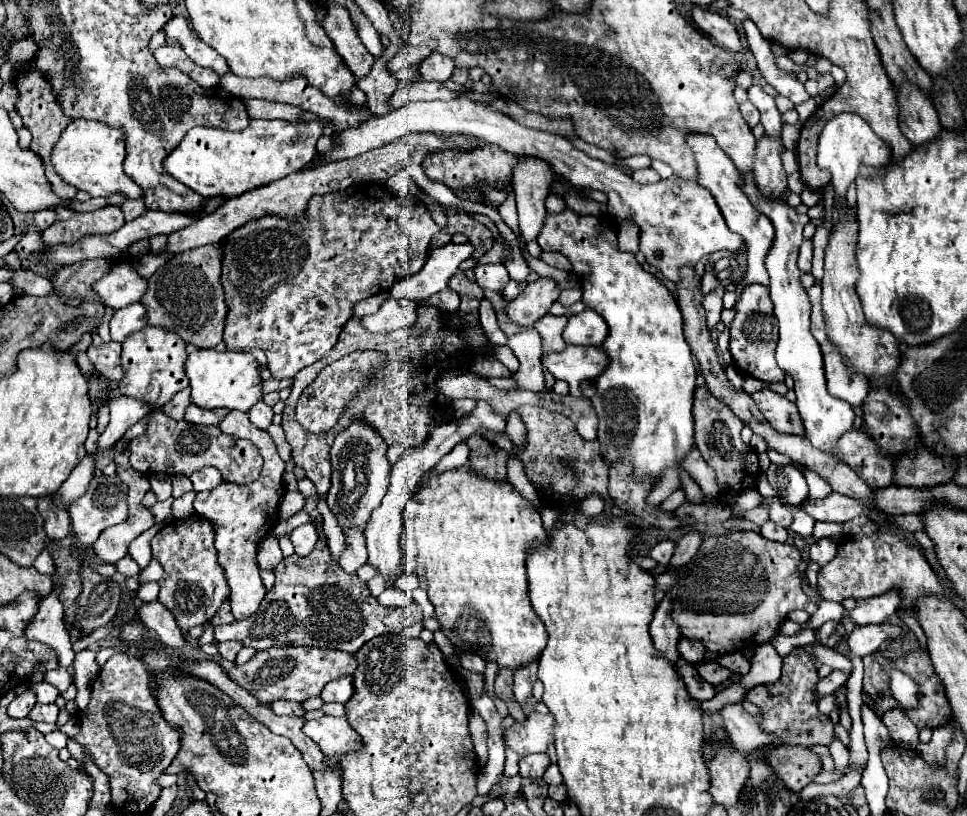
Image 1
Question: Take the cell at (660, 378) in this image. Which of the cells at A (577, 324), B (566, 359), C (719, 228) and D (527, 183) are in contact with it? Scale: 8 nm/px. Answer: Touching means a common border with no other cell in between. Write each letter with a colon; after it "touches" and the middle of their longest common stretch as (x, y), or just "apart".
A: touches (607, 327)
B: touches (608, 363)
C: touches (612, 217)
D: touches (541, 226)

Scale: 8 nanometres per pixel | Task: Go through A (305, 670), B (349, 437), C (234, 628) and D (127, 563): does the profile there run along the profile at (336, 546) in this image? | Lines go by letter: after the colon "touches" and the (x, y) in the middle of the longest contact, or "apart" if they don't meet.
A: apart
B: touches (332, 513)
C: touches (328, 546)
D: apart

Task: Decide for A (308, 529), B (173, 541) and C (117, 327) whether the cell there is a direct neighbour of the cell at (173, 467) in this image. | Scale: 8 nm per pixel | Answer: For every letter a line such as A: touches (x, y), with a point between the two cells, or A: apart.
A: apart
B: apart
C: apart

